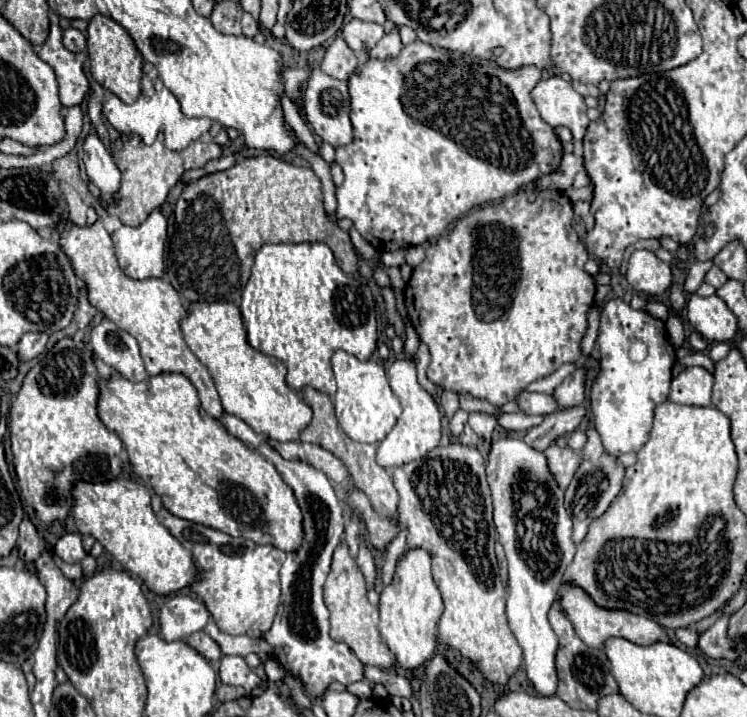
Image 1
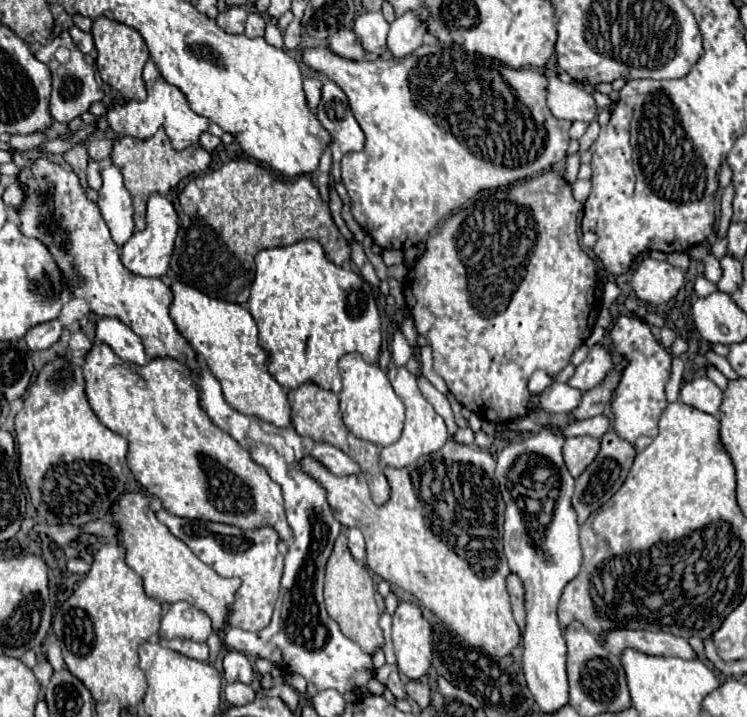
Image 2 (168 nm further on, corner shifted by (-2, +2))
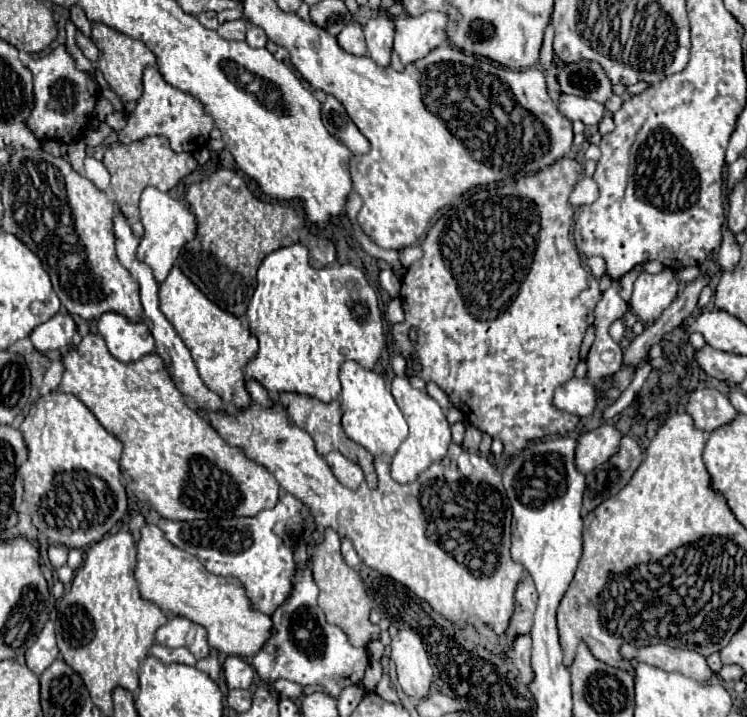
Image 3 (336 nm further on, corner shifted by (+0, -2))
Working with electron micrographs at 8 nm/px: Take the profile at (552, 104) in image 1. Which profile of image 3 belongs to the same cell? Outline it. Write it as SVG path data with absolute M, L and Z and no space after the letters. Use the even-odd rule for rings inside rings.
M563 94L559 102L559 112L571 122L581 120L585 126L595 126L601 122L605 114L605 106L589 98L577 98L577 96Z

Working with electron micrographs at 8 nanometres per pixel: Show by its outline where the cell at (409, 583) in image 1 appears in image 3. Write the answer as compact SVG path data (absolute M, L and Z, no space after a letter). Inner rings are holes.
M401 630L391 640L391 660L397 666L397 680L409 698L423 700L433 682L433 668L421 638L411 630Z

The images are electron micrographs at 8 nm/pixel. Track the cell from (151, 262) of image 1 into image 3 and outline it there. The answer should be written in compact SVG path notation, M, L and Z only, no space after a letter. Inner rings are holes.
M153 186L143 190L139 210L141 210L141 222L145 226L145 234L141 238L137 258L153 270L157 282L163 282L169 270L173 268L173 262L177 260L181 248L197 234L197 218L193 216L187 204L181 204L179 200L171 198L167 192L161 192Z

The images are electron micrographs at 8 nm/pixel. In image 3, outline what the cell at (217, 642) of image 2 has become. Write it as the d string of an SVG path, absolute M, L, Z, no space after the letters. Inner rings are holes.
M211 650L209 658L205 658L205 660L199 660L199 662L197 662L197 668L199 668L201 672L205 672L211 680L215 680L215 682L217 682L217 676L219 676L219 670L221 670L221 666L219 666L219 662L217 662L217 652L215 652L215 650Z

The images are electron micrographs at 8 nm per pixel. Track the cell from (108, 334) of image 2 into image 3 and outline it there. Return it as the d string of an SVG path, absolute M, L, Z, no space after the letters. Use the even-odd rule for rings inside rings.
M105 312L99 318L99 334L105 338L109 352L121 362L135 362L155 350L153 336L145 320L133 322L123 314Z

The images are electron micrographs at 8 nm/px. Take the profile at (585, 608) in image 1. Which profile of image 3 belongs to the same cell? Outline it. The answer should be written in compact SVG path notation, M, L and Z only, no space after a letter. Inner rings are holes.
M625 644L621 648L621 654L627 660L635 658L637 662L645 662L667 672L681 672L697 680L699 684L707 684L709 678L713 676L713 670L709 668L705 656L693 650L679 650L679 648L671 648L665 644L647 646L647 648L635 648L635 646Z

